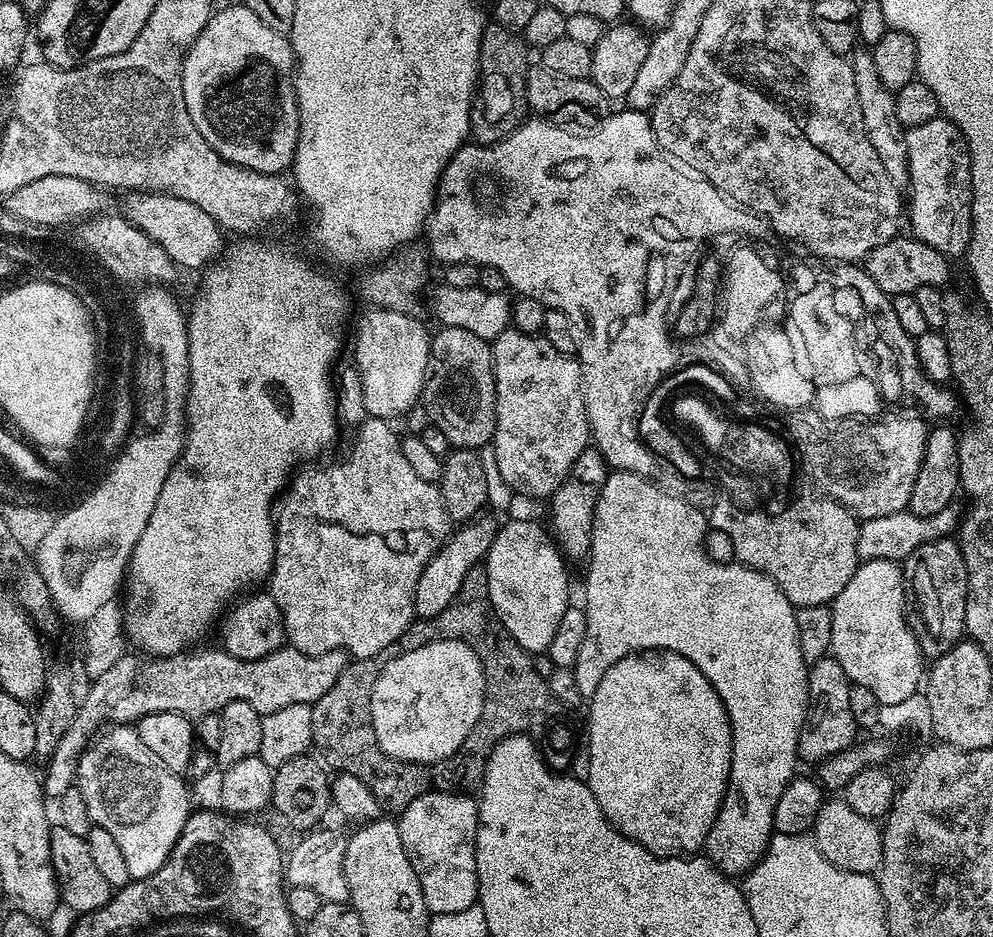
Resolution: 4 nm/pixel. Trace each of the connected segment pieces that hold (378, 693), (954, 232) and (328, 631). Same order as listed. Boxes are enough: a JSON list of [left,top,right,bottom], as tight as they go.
[[372,640,484,766],[907,118,972,258],[270,418,450,660]]

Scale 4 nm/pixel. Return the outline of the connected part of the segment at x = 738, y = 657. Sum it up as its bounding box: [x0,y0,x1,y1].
[576,471,810,878]

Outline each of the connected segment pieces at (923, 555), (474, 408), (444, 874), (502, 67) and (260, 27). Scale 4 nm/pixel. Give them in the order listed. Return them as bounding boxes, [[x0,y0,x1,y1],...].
[[902,539,966,661],[422,326,496,449],[396,790,480,916],[470,22,530,144],[180,2,300,174]]

